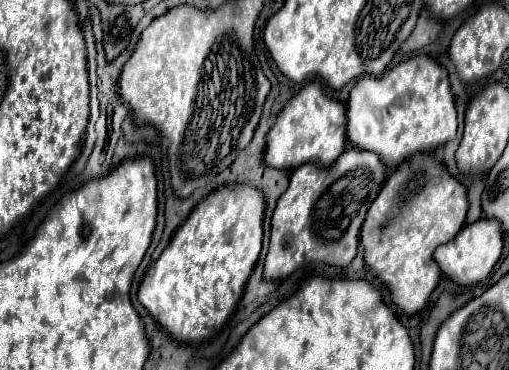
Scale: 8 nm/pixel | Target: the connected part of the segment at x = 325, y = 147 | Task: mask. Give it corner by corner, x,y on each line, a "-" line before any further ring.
317,81
307,83
285,103
285,107
277,115
275,125
269,129
265,165
289,171
313,161
321,167
331,167
331,163
335,163
335,159
345,151
345,121
345,105
327,97

